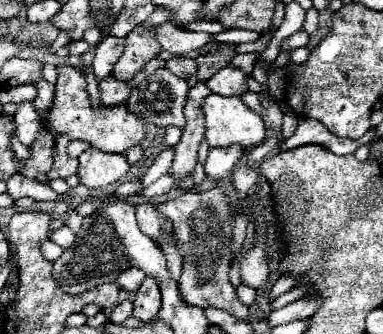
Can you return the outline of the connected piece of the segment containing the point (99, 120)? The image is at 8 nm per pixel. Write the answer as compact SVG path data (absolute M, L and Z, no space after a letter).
M59 64L57 66L57 82L55 82L55 94L53 104L49 112L45 114L45 126L55 136L67 136L69 140L83 140L91 146L103 150L103 152L117 152L123 154L131 146L139 146L147 136L145 122L133 114L127 104L119 106L91 106L85 74L79 68Z

